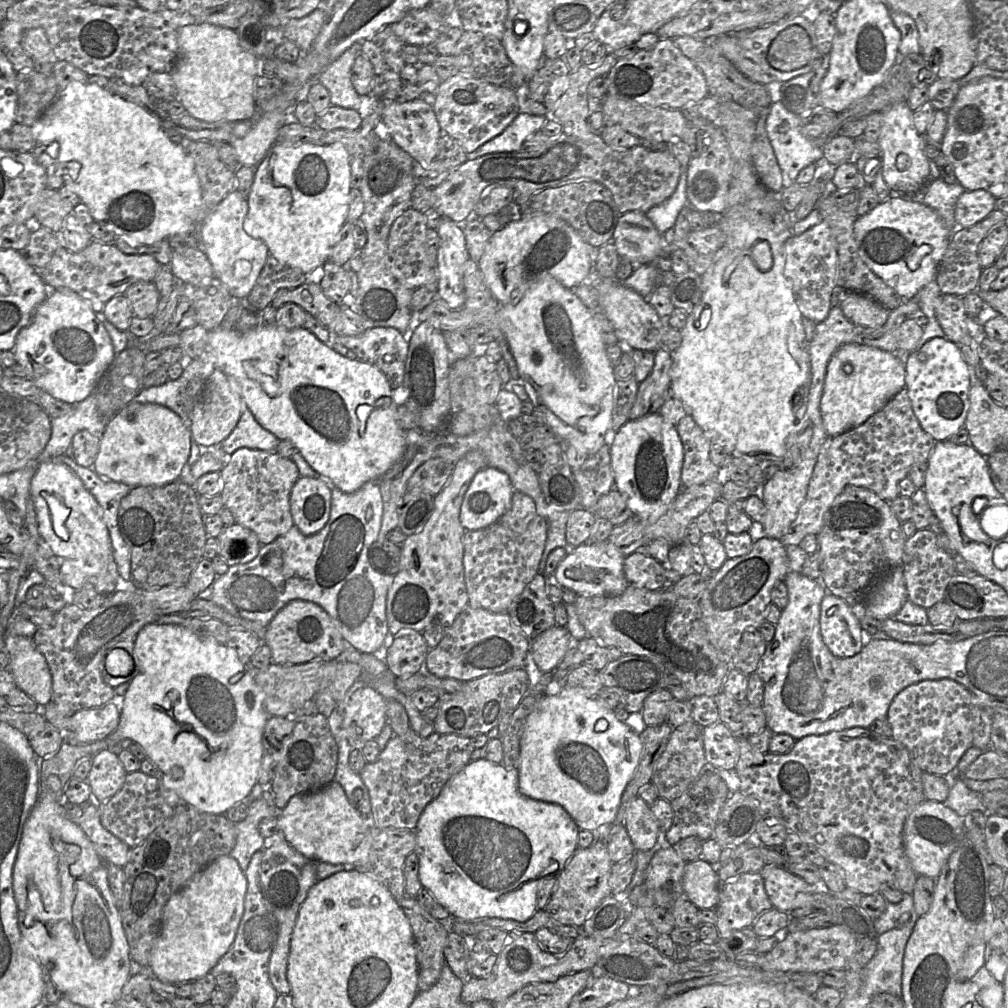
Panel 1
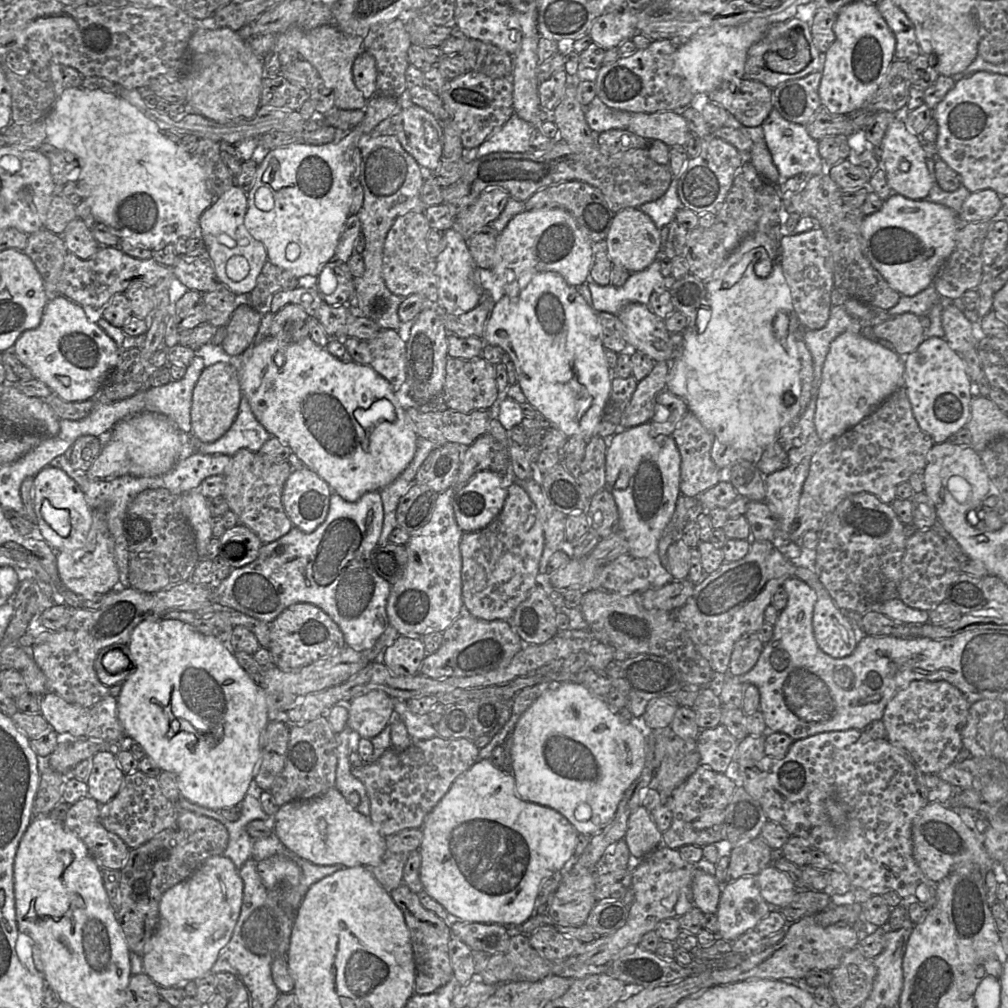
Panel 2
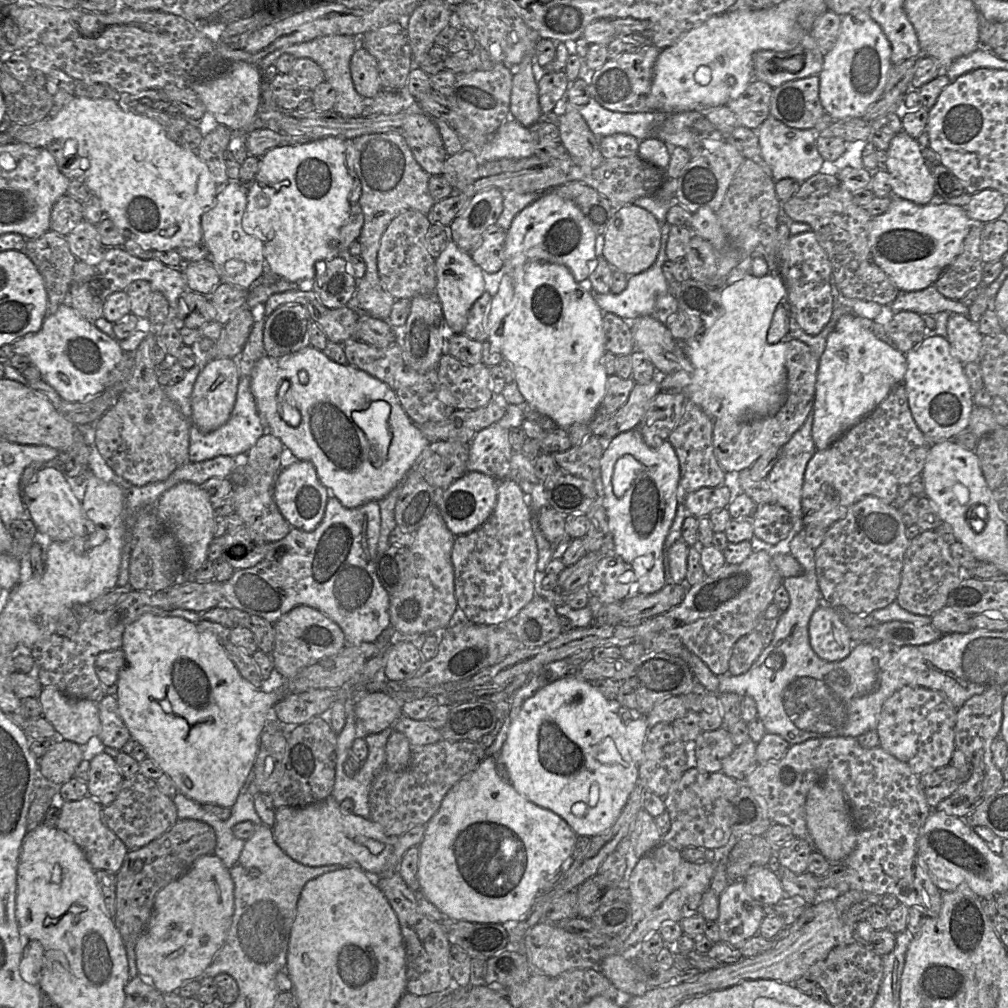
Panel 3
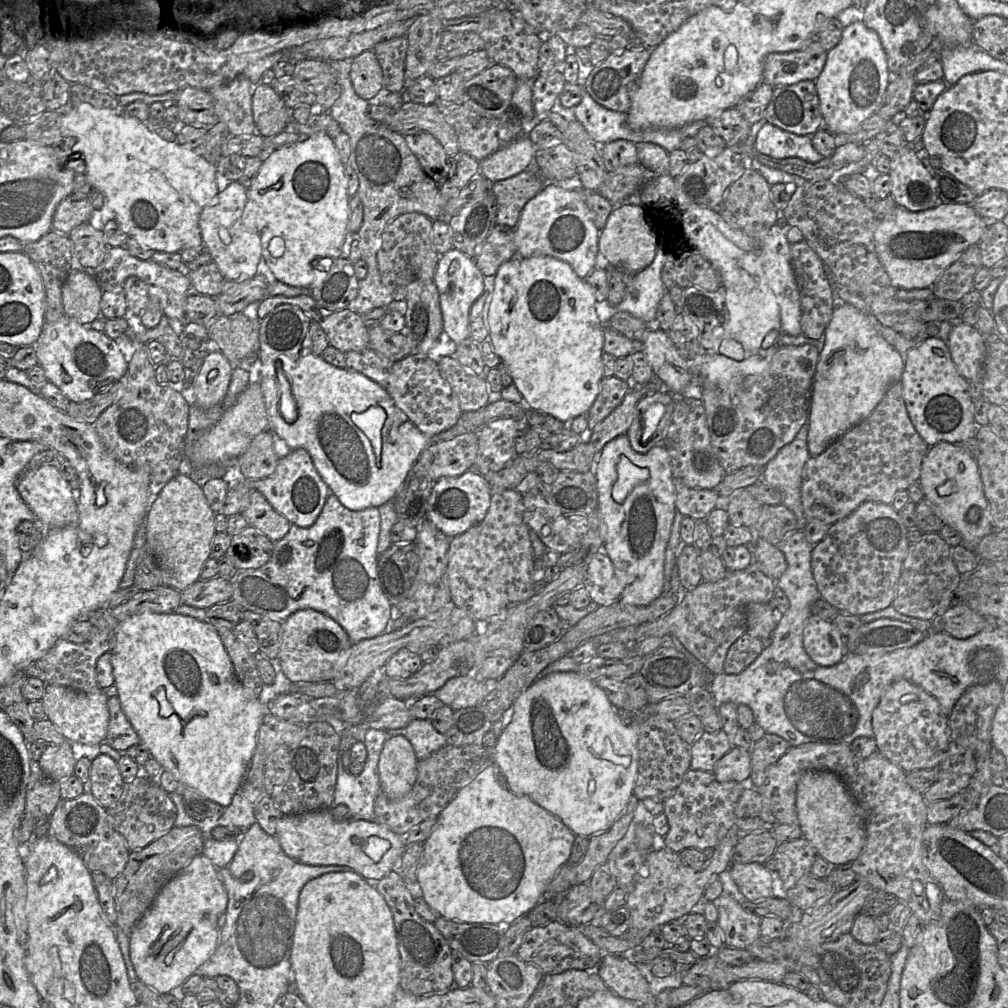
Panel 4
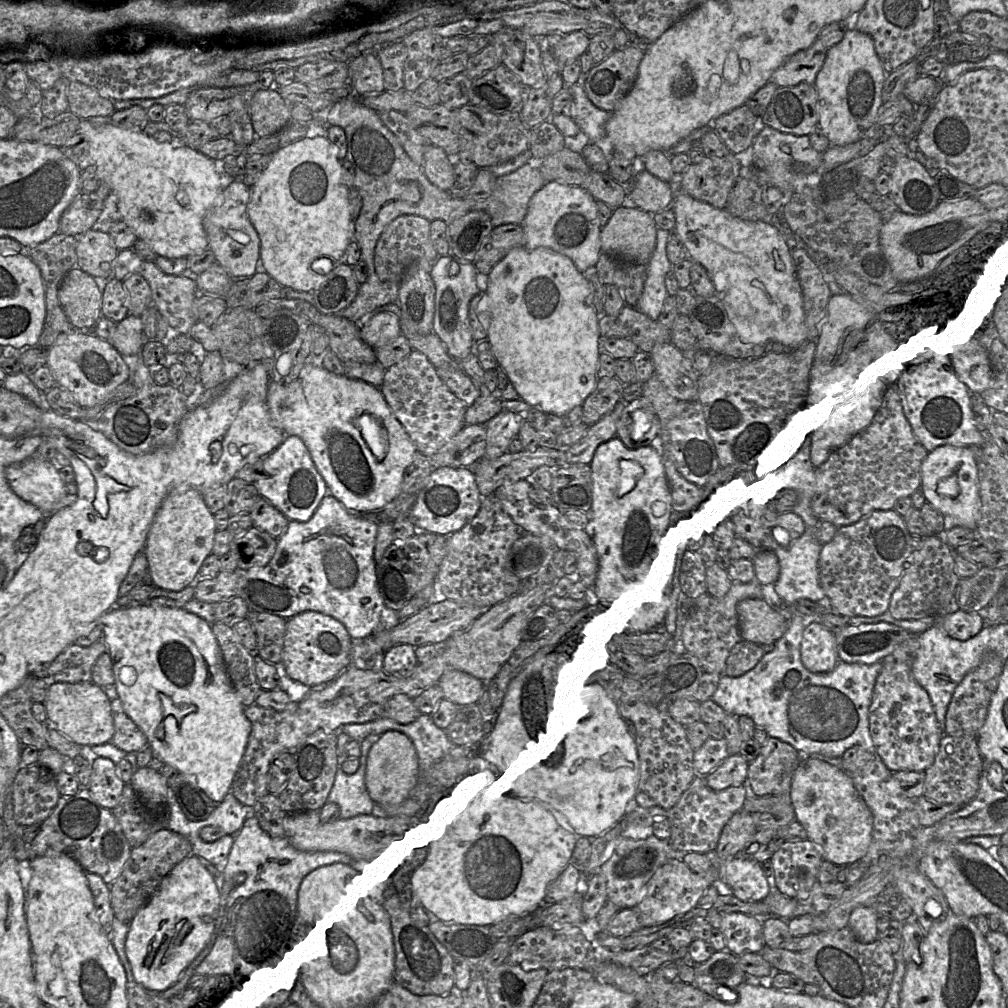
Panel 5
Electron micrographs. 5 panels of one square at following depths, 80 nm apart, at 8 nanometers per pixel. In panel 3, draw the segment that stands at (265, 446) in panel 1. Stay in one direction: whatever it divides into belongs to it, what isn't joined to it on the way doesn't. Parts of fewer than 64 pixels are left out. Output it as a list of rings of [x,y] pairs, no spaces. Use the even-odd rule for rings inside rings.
[[[241,376],[231,416],[224,425],[212,432],[202,433],[194,424],[191,424],[188,461],[200,462],[217,456],[246,455],[265,432],[267,432],[266,427],[258,414],[255,399],[251,392],[250,376]]]

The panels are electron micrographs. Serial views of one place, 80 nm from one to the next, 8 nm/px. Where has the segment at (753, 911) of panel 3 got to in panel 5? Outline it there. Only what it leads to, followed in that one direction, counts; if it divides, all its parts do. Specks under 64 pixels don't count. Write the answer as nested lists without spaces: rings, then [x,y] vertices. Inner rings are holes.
[[[741,912],[720,913],[720,930],[725,936],[726,950],[735,955],[759,953],[765,945],[762,920]]]

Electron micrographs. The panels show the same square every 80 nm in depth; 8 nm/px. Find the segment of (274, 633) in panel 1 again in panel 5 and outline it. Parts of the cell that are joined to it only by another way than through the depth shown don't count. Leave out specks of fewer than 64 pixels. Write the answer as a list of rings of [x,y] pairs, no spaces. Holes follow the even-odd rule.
[[[304,611],[286,622],[281,662],[292,680],[310,688],[324,688],[351,664],[353,643],[344,625],[335,618],[317,611]]]

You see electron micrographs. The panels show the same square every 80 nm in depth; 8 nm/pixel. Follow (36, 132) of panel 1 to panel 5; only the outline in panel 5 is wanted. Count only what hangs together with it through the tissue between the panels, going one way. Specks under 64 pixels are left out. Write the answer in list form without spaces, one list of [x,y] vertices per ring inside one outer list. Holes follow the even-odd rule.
[[[94,117],[81,119],[79,129],[76,133],[81,133],[83,135],[83,139],[88,142],[90,156],[93,160],[93,165],[96,168],[101,183],[106,183],[110,187],[111,192],[117,196],[120,220],[124,221],[132,229],[132,231],[137,235],[138,239],[145,241],[157,254],[157,256],[164,256],[166,258],[189,257],[192,255],[201,254],[205,250],[209,249],[207,234],[203,226],[203,218],[208,209],[215,205],[222,204],[223,193],[220,170],[218,169],[218,164],[216,163],[216,161],[205,156],[197,149],[192,148],[188,145],[182,147],[173,147],[171,143],[159,143],[155,141],[152,136],[146,135],[142,130],[130,130],[116,127],[109,123],[109,117]],[[179,191],[182,191],[187,195],[189,199],[188,205],[182,206],[177,201],[176,194]]]

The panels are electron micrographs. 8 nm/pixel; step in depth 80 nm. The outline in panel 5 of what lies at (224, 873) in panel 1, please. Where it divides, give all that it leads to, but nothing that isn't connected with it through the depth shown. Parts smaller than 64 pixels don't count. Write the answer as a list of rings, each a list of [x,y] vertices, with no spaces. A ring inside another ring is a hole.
[[[190,855],[178,863],[129,923],[125,952],[135,982],[150,992],[164,992],[173,986],[185,969],[210,943],[215,932],[220,902],[221,893],[215,877],[206,869],[198,856]]]

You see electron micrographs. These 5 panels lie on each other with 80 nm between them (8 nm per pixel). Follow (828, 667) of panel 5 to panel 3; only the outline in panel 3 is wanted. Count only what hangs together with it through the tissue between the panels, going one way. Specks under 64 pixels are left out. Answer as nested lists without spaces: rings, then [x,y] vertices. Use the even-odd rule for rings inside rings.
[[[825,603],[821,604],[811,616],[809,638],[814,652],[828,662],[845,659],[854,645],[847,626],[834,608]]]

